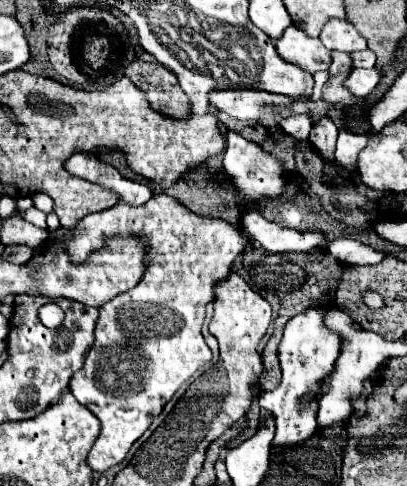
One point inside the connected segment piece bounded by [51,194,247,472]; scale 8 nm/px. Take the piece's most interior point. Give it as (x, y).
(148, 341)

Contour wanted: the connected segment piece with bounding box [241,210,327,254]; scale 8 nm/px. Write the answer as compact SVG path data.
M249 210L241 216L241 224L247 236L259 242L267 252L309 252L317 246L327 246L327 240L321 232L297 232L291 228L283 228L275 222L259 216L257 210Z

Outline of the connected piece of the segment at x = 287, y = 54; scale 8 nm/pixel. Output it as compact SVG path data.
M289 26L283 32L283 36L275 40L275 48L283 60L289 60L289 64L305 68L305 72L309 74L327 70L331 64L331 54L321 44L321 40L309 38L297 26Z

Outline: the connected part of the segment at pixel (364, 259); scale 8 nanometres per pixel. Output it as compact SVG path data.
M335 240L329 244L329 254L333 254L341 264L377 264L385 258L383 252L375 252L373 248L357 242L357 240Z

